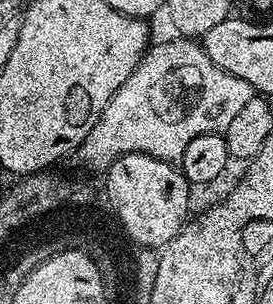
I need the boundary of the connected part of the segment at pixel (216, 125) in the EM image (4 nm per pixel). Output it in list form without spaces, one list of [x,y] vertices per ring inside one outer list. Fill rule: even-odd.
[[[175,36],[172,42],[159,42],[150,47],[143,55],[139,67],[113,92],[109,104],[101,112],[97,124],[89,128],[89,136],[80,144],[77,157],[87,166],[99,172],[106,172],[114,162],[126,154],[148,154],[157,160],[178,163],[185,152],[189,140],[202,134],[217,134],[229,128],[233,116],[253,96],[251,86],[245,80],[217,68],[213,60],[204,52],[198,41]]]

